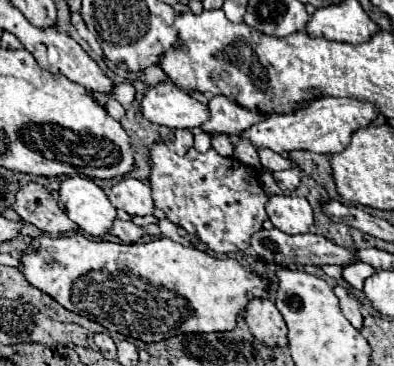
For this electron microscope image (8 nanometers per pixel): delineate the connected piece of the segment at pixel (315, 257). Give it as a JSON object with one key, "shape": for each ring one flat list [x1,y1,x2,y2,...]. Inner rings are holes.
{"shape":[[261,229,251,237,251,247,255,249,257,255,261,255,267,261,273,261,277,265,347,265,353,261,353,251,339,247,335,243,331,243,329,239,325,239,323,235,315,235,315,233,305,233,305,235,287,235,279,229]]}

